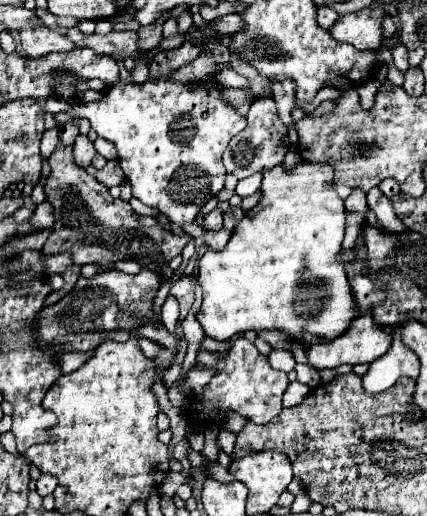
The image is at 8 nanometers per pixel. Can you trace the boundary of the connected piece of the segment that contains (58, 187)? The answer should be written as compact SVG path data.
M58 144L50 156L50 176L46 178L46 202L54 208L54 228L42 248L46 256L70 254L72 262L82 264L112 264L116 260L142 260L140 266L160 272L170 260L182 254L188 238L166 232L150 216L140 216L132 206L120 198L112 198L108 188L100 184L86 170L78 168L72 158L72 146Z

